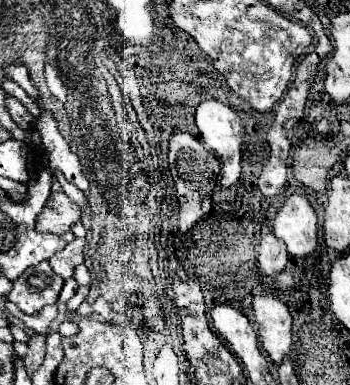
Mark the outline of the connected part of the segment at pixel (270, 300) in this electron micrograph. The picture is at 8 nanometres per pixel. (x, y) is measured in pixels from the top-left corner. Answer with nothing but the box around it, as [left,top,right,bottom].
[253,295,293,363]

